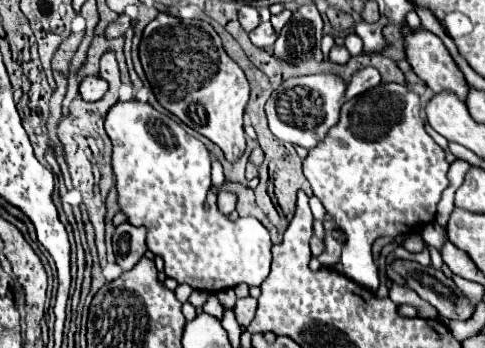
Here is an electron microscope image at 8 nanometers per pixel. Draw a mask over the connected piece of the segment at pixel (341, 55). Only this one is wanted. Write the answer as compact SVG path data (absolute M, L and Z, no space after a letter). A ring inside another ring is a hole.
M333 46L329 52L329 60L337 62L337 64L345 64L349 58L351 58L351 54L347 52L345 46Z

